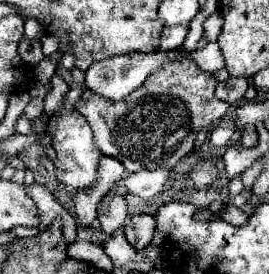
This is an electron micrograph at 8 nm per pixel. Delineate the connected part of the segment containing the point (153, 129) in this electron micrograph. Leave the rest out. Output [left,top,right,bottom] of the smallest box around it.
[73,57,229,173]

